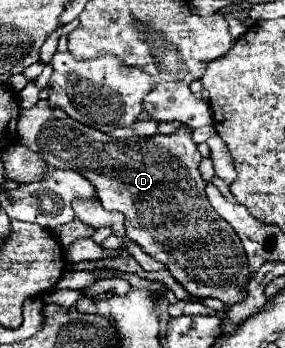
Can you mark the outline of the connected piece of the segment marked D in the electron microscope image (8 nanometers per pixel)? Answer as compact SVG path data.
M39 101L33 109L21 109L17 123L19 143L33 149L41 155L47 165L57 165L57 169L77 169L87 177L95 189L101 205L109 211L121 211L125 215L127 237L135 241L147 255L157 259L167 267L183 289L195 299L219 299L225 307L241 303L247 297L247 281L251 279L251 269L247 263L245 249L233 231L233 227L223 221L217 211L209 205L205 195L207 183L201 179L199 163L201 155L191 137L189 127L181 127L171 135L153 135L153 137L129 137L129 139L111 139L109 135L81 125L71 117L65 117L61 109L51 109L47 101Z

